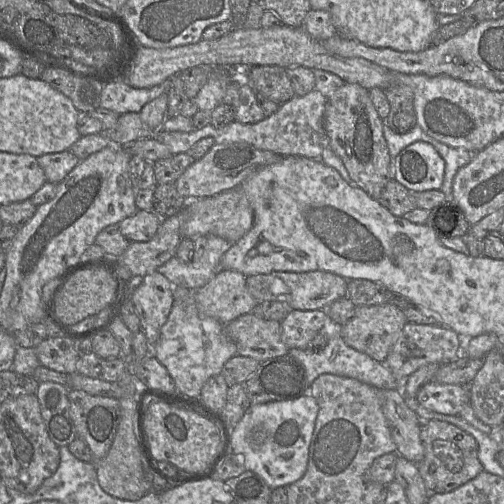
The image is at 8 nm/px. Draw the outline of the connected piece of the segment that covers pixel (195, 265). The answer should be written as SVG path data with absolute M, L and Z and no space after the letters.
M215 235L205 237L207 238L206 250L198 260L185 263L174 256L156 271L174 287L184 286L195 291L205 286L220 271L221 258L232 246L232 243Z

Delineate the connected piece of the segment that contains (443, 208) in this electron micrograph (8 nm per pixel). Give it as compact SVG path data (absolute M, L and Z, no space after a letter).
M447 200L431 209L428 225L434 229L440 239L463 237L471 227L463 211L453 200Z

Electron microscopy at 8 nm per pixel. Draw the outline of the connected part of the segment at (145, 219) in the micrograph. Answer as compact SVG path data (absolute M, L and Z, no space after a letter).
M138 210L118 224L121 234L130 242L148 242L159 229L162 218L154 211Z

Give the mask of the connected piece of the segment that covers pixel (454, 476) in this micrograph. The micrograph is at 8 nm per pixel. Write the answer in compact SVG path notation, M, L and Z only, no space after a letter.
M439 420L424 421L420 438L424 446L424 457L417 465L430 493L451 492L483 471L483 466L478 459L477 441L457 426Z

